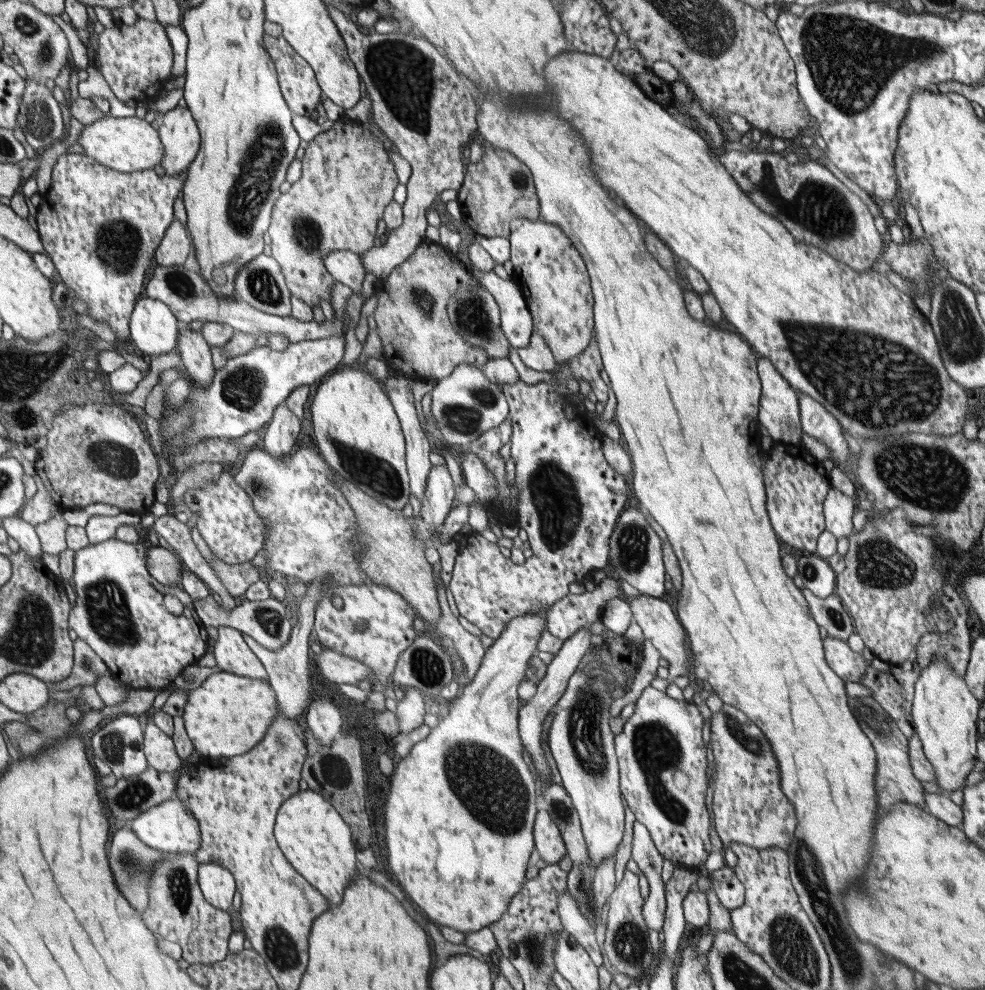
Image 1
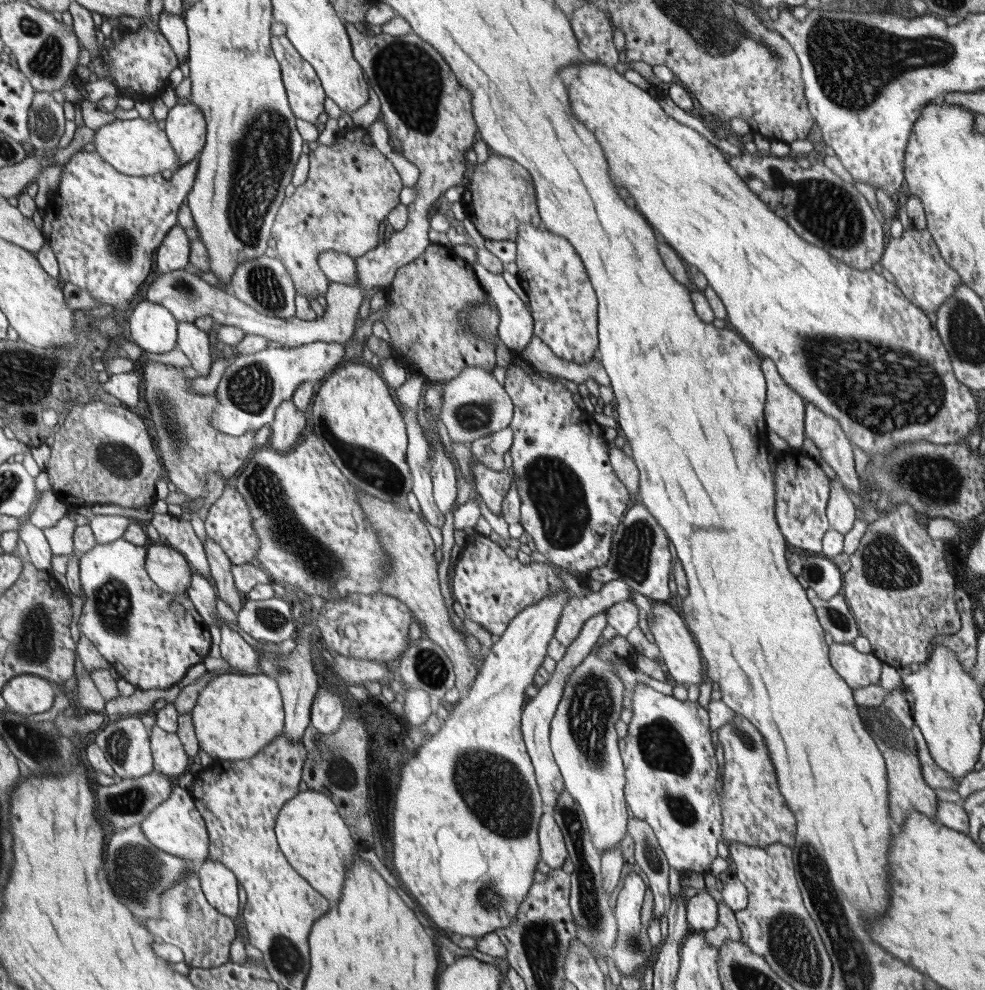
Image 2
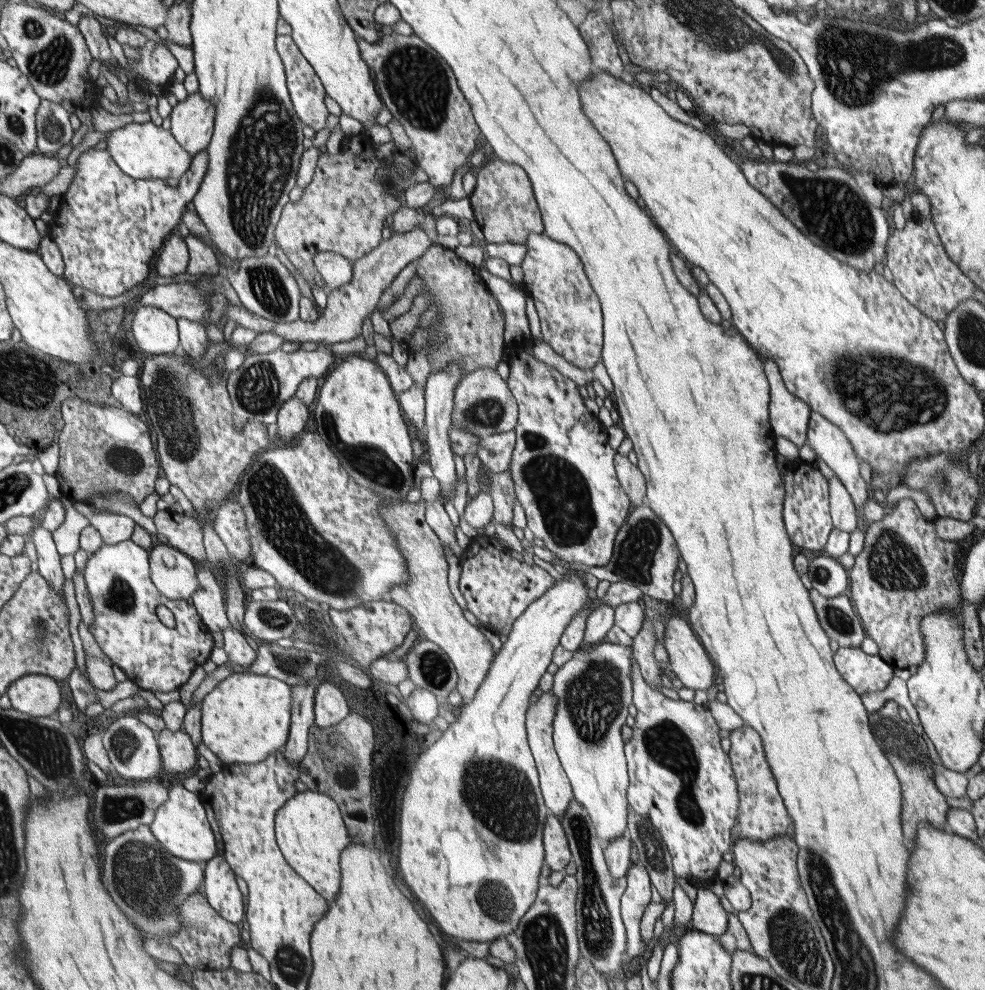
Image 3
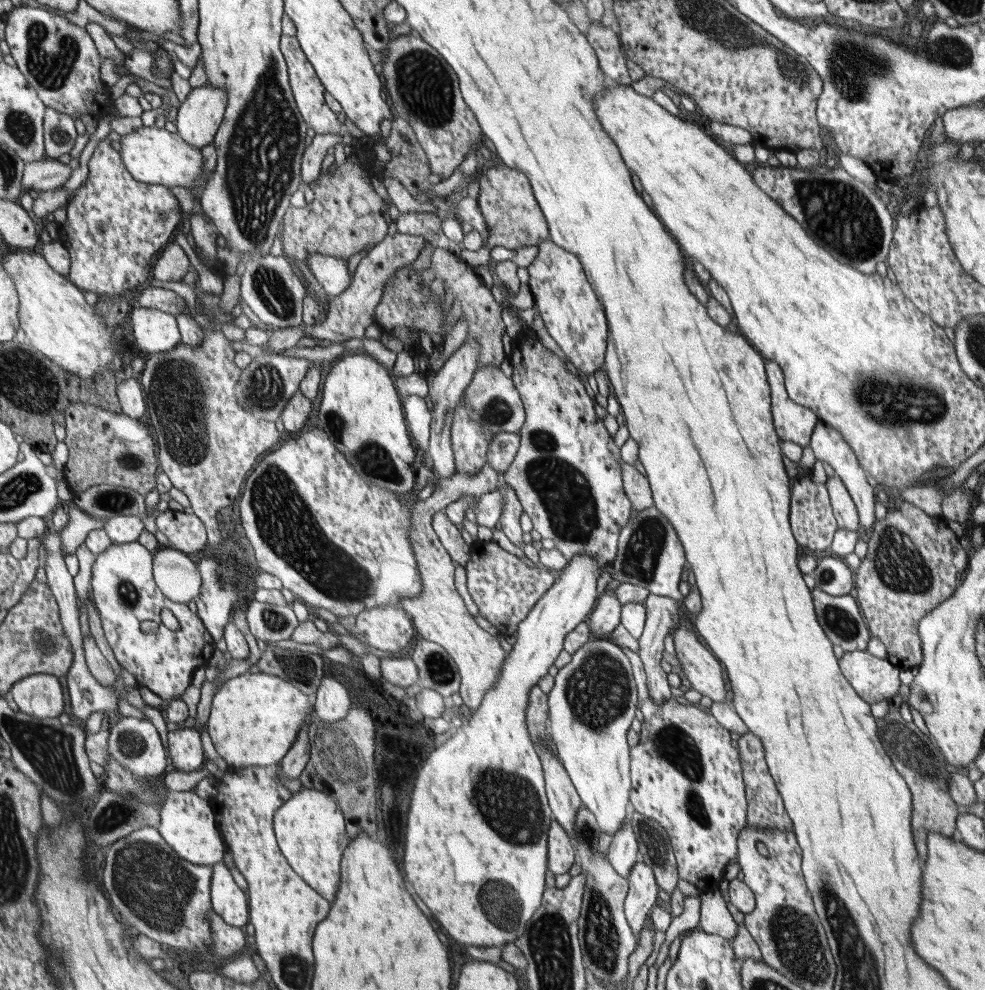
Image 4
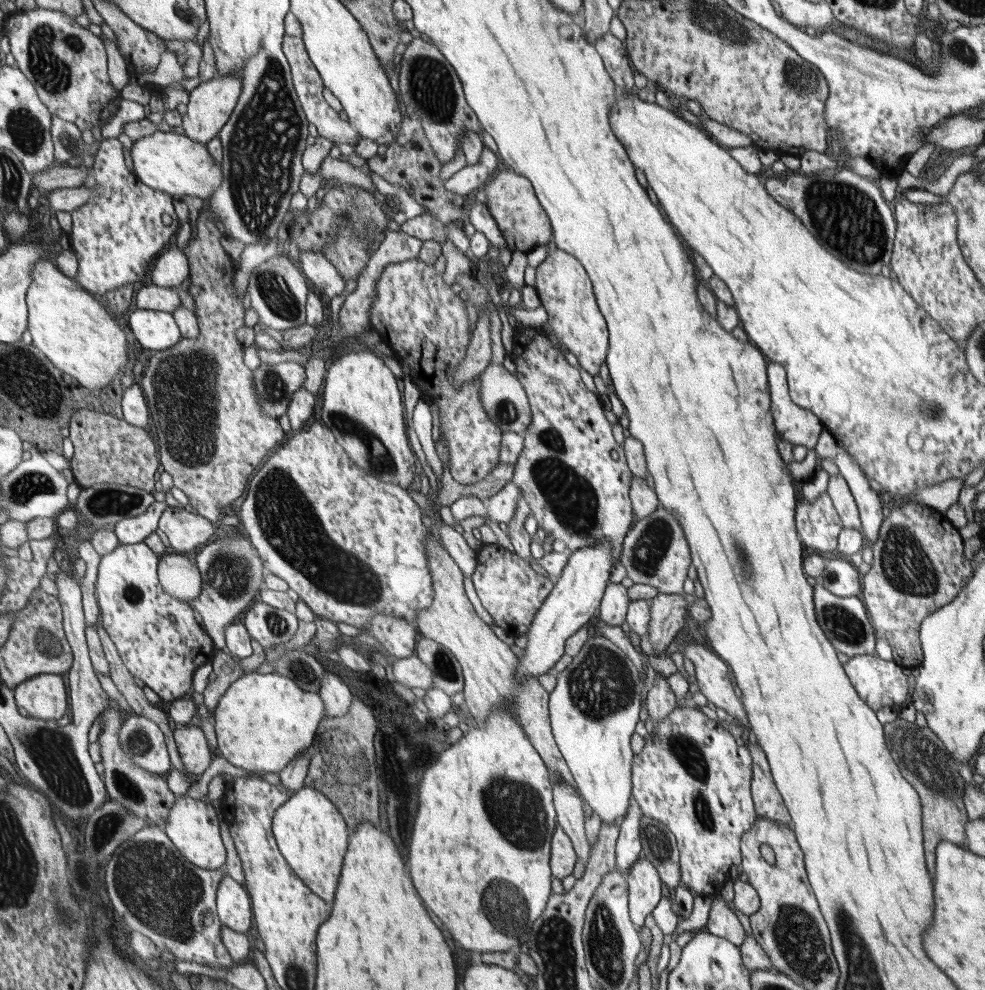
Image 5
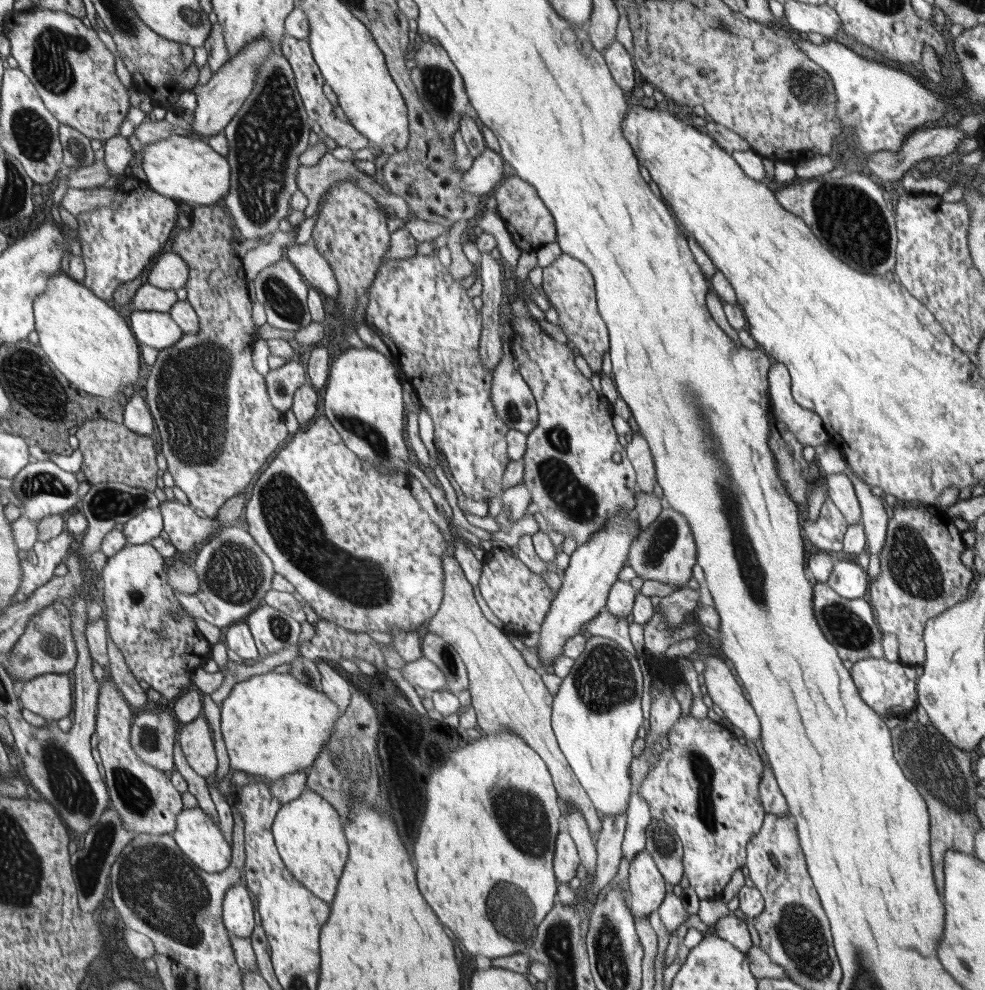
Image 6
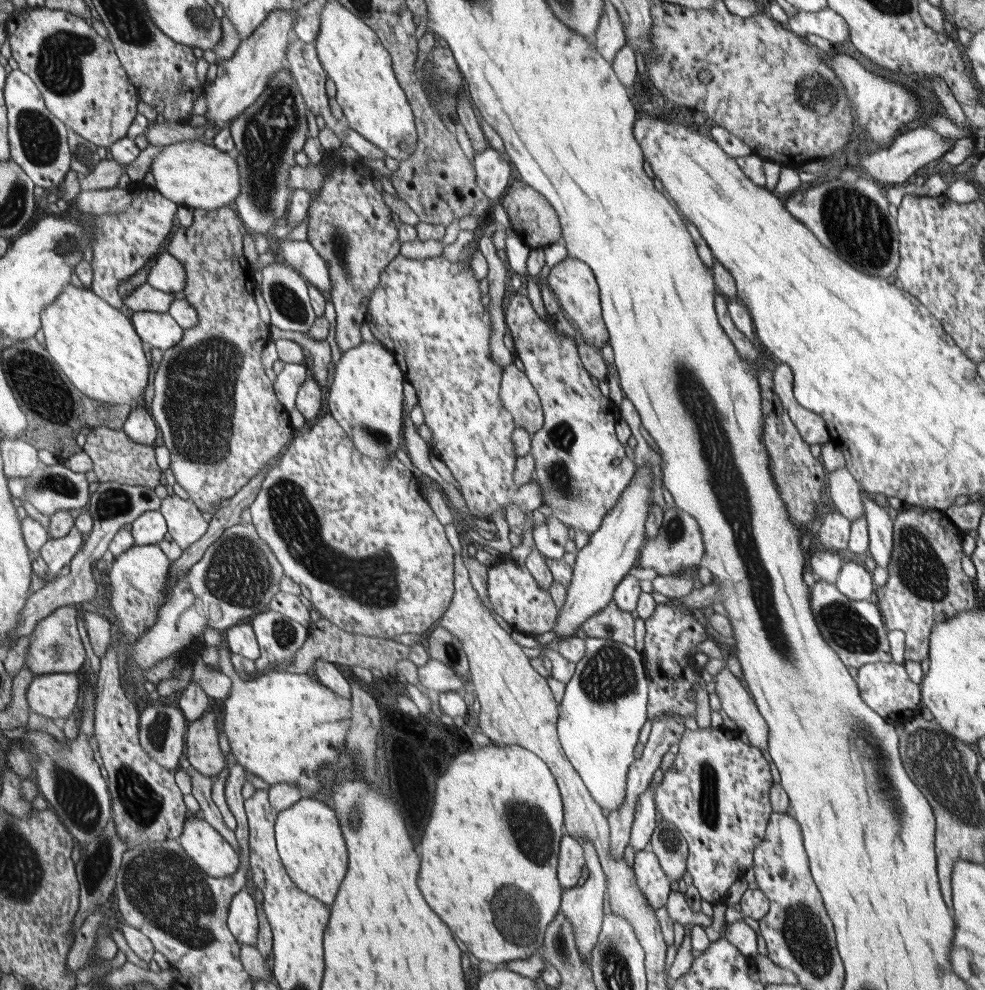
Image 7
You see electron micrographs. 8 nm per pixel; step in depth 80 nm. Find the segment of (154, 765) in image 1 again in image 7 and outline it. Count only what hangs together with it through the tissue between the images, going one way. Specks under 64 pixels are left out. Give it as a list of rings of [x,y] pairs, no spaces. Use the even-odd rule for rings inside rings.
[[[209,712],[202,715],[198,720],[188,723],[188,729],[186,734],[186,753],[190,764],[198,770],[200,774],[213,778],[220,774],[227,766],[227,761],[224,760],[224,754],[220,750],[220,744],[218,743],[218,728],[216,722],[218,722],[219,712]]]

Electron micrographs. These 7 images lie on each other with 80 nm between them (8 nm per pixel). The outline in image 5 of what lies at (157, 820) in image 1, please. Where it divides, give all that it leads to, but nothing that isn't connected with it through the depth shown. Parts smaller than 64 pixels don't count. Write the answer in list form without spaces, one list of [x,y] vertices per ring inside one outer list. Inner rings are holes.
[[[184,794],[175,801],[175,806],[171,809],[164,830],[184,857],[196,866],[208,869],[213,873],[223,869],[226,862],[226,848],[222,843],[222,837],[220,837],[219,824],[218,814],[210,801],[192,799]]]

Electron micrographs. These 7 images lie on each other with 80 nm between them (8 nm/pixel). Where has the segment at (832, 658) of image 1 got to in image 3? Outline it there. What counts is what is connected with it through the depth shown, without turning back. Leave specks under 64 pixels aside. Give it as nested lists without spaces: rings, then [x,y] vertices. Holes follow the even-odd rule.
[[[860,647],[839,648],[833,659],[838,673],[859,695],[886,689],[895,675],[895,669],[882,657],[864,653]]]

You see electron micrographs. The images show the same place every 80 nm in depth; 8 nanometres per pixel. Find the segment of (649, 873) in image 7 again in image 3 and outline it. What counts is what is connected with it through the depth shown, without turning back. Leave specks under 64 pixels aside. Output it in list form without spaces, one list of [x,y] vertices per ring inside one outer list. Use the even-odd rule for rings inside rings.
[[[633,865],[627,872],[627,887],[621,899],[621,917],[626,927],[628,960],[646,954],[647,945],[640,935],[640,920],[652,900],[651,878],[644,866]]]

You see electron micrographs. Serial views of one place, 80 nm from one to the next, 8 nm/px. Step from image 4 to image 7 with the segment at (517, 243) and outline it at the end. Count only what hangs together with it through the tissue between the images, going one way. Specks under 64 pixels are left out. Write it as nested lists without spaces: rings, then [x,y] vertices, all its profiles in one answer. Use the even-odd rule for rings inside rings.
[[[512,180],[510,187],[502,196],[500,204],[508,214],[508,220],[512,223],[512,230],[518,233],[531,249],[546,247],[562,239],[561,224],[556,210],[548,204],[544,196],[541,196],[523,181]]]

